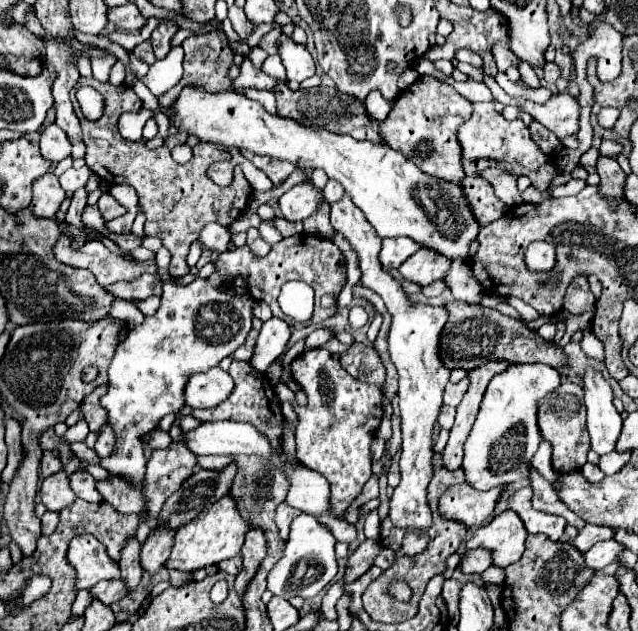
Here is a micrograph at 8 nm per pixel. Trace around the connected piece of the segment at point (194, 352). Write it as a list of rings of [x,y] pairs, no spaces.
[[[161,247],[155,255],[155,263],[164,286],[162,304],[158,312],[144,318],[140,326],[134,326],[128,336],[116,346],[116,354],[108,368],[108,392],[100,398],[102,408],[108,414],[108,426],[112,426],[116,444],[110,456],[102,458],[100,466],[126,476],[132,484],[142,480],[146,466],[142,436],[156,428],[166,414],[176,414],[184,406],[182,392],[186,380],[192,374],[206,372],[220,364],[222,358],[232,356],[238,346],[244,344],[252,328],[254,300],[240,294],[224,294],[210,286],[208,280],[196,278],[188,286],[176,286],[169,278],[171,254]]]

